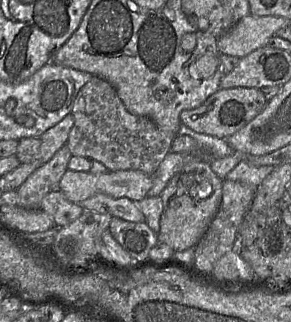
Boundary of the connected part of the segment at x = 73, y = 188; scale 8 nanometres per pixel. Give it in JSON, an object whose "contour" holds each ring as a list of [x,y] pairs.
{"contour":[[[67,169],[59,191],[72,203],[80,204],[95,194],[141,201],[153,186],[153,175],[139,170],[108,171],[103,174]]]}

